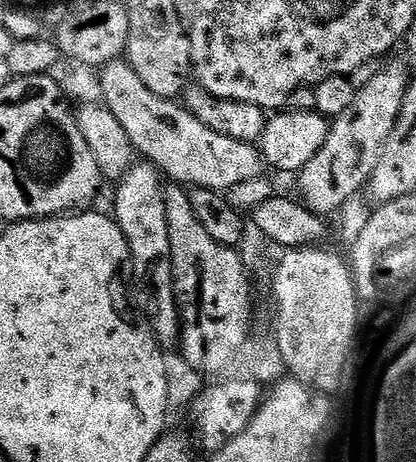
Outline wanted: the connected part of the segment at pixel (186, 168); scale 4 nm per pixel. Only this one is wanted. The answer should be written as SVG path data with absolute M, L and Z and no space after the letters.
M113 60L99 73L103 103L119 119L135 151L148 159L173 183L225 193L234 186L256 180L266 170L261 151L254 145L214 132L181 103L160 98L144 85L129 61Z

